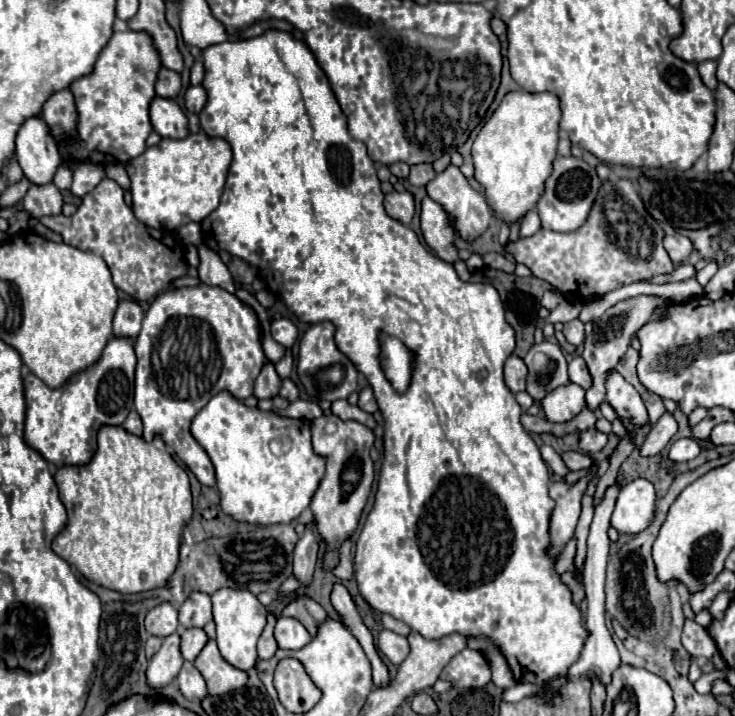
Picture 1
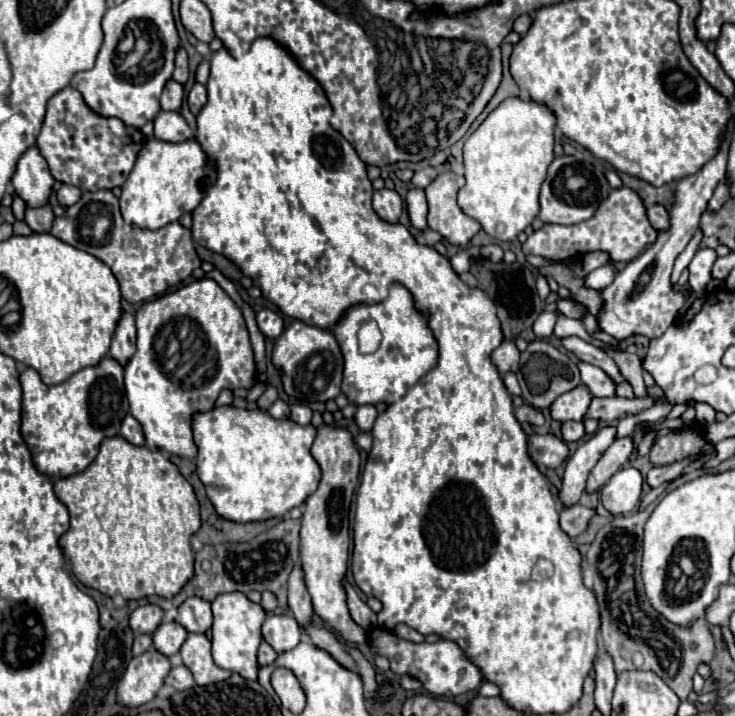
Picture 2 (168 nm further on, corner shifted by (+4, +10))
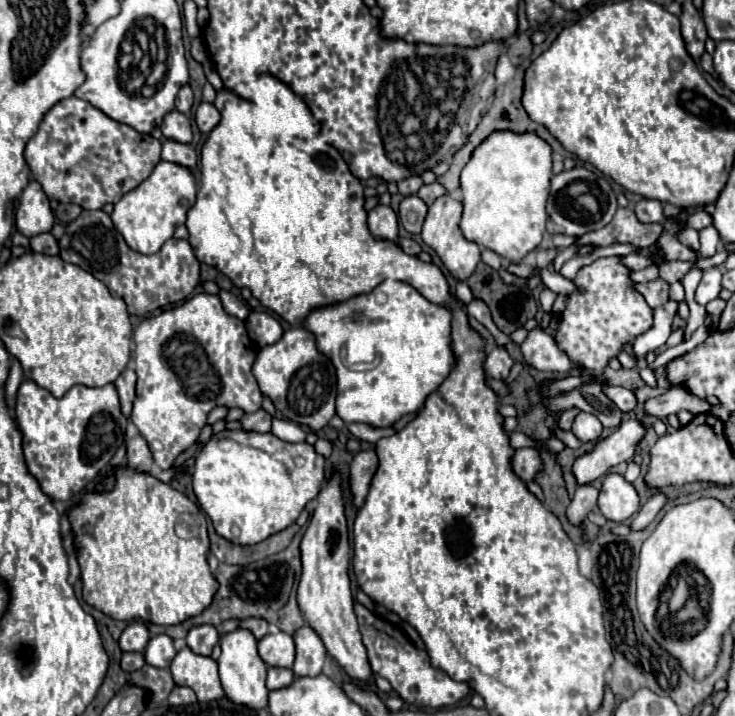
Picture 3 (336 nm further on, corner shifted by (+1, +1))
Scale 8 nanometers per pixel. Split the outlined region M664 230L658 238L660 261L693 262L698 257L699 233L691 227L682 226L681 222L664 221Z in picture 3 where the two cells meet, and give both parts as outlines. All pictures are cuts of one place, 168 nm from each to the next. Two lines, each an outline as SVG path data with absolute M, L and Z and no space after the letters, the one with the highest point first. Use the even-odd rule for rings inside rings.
M664 221L664 230L658 238L658 251L660 261L663 262L672 262L673 260L677 261L686 261L693 262L698 257L698 251L690 246L684 246L679 243L677 240L676 233L678 230L684 229L681 222L676 221Z
M684 227L682 230L678 230L676 233L677 240L684 246L690 246L696 251L699 250L699 233L697 230L691 227Z

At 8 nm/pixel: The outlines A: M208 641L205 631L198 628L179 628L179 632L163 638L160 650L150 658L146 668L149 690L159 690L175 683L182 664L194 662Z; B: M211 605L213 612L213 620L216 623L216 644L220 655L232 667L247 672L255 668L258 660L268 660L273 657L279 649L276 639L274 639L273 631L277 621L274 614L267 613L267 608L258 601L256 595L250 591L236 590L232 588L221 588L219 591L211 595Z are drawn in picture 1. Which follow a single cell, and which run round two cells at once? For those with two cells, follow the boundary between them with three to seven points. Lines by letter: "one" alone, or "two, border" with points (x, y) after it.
A: two, border (179, 632), (179, 653), (184, 661)
B: two, border (268, 613), (265, 624), (257, 638), (256, 655), (259, 659)

